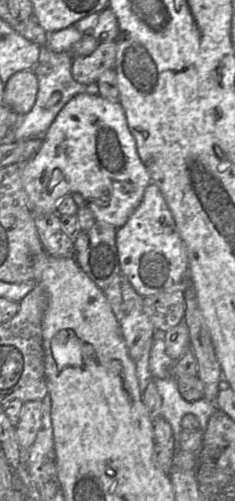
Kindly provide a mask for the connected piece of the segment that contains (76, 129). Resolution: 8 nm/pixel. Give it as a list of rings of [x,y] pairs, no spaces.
[[[88,93],[78,94],[64,105],[42,135],[40,149],[22,165],[22,184],[31,213],[56,213],[57,204],[62,198],[79,193],[95,221],[107,223],[115,229],[127,222],[150,183],[150,176],[137,154],[136,143],[128,129],[122,106]]]

